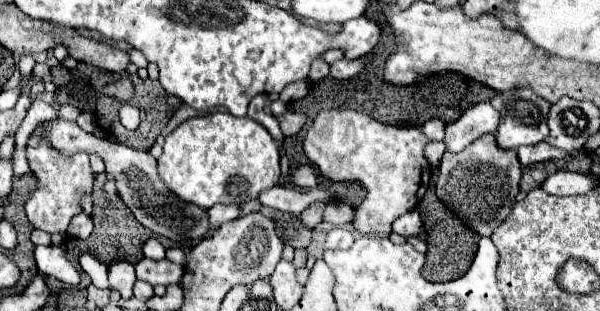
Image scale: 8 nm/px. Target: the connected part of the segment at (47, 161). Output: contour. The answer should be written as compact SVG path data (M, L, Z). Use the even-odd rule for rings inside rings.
M31 137L27 143L27 159L29 159L31 171L43 183L43 187L37 189L25 205L29 221L33 223L35 229L41 229L47 233L65 233L71 217L81 213L79 197L85 191L89 193L93 187L89 155L79 153L75 157L65 157L63 153L59 153L57 149L49 147L45 141L41 141L41 137Z

